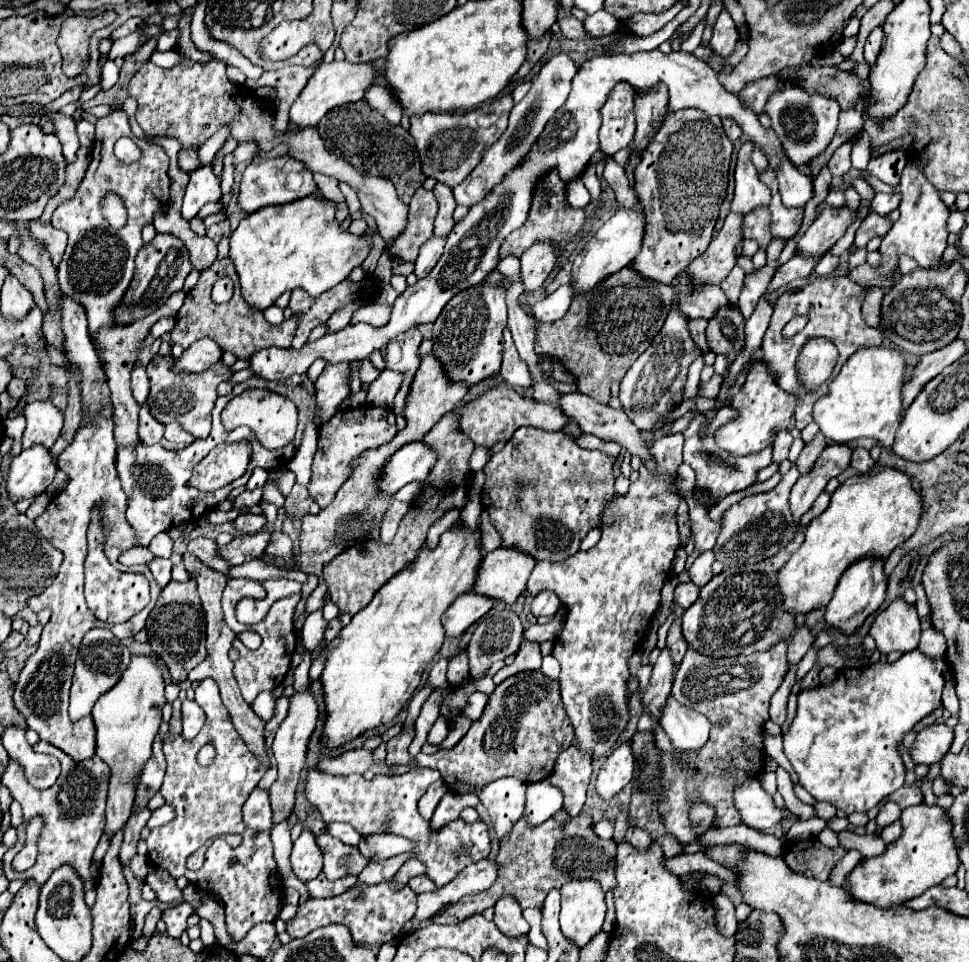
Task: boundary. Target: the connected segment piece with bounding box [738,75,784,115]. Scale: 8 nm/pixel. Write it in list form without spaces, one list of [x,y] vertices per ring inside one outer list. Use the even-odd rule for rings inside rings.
[[[772,75],[772,77],[768,77],[768,79],[758,79],[758,81],[748,83],[748,85],[738,93],[738,97],[740,97],[740,101],[742,101],[744,107],[748,107],[748,109],[752,109],[756,115],[760,115],[762,109],[764,109],[764,103],[768,101],[768,97],[770,97],[774,91],[778,91],[782,85],[784,85],[784,81],[778,81],[778,79]]]

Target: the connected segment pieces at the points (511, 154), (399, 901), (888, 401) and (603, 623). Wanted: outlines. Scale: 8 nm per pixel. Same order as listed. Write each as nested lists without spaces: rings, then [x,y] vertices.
[[[558,53],[554,57],[550,57],[544,67],[540,69],[540,73],[536,75],[536,79],[532,81],[532,87],[528,91],[528,95],[512,107],[510,111],[510,125],[504,131],[504,135],[486,151],[484,159],[476,165],[476,169],[468,175],[468,179],[464,179],[460,185],[456,185],[454,197],[458,199],[458,205],[466,205],[472,207],[476,205],[496,183],[500,183],[500,179],[512,171],[512,167],[520,165],[520,159],[528,153],[528,147],[532,147],[532,143],[536,143],[540,131],[544,129],[544,125],[548,123],[548,119],[556,113],[556,109],[560,105],[564,105],[564,99],[568,99],[568,91],[570,91],[570,83],[576,75],[576,65],[570,59],[568,53]]]
[[[392,881],[374,887],[360,887],[356,883],[356,887],[346,895],[338,895],[332,899],[308,899],[304,905],[298,905],[298,913],[290,921],[286,921],[286,933],[290,937],[304,937],[318,927],[342,923],[350,929],[358,945],[380,945],[394,941],[402,925],[408,919],[412,919],[414,913],[416,913],[416,893],[410,887],[404,887],[402,891],[392,891]]]
[[[864,347],[844,367],[838,377],[830,383],[828,395],[814,403],[814,423],[826,439],[834,443],[850,443],[860,437],[874,437],[882,447],[892,447],[896,427],[902,419],[902,383],[904,383],[904,359],[898,351],[888,347]]]
[[[662,435],[656,439],[648,453],[656,461],[654,473],[640,465],[638,481],[630,485],[626,495],[616,495],[608,507],[600,513],[600,541],[590,551],[578,551],[576,555],[568,557],[560,563],[540,561],[536,563],[528,583],[526,593],[536,597],[540,591],[552,591],[558,595],[562,605],[566,607],[566,623],[562,633],[554,643],[552,655],[560,661],[560,699],[564,703],[566,715],[574,727],[574,745],[582,751],[592,755],[592,759],[608,757],[614,749],[620,733],[624,731],[630,713],[630,691],[628,691],[628,659],[634,655],[636,647],[640,647],[644,631],[652,619],[652,615],[660,607],[660,591],[672,569],[672,559],[676,549],[680,547],[678,527],[676,527],[676,509],[680,503],[678,493],[672,487],[672,479],[676,475],[678,465],[682,463],[682,443],[684,437],[676,435]]]

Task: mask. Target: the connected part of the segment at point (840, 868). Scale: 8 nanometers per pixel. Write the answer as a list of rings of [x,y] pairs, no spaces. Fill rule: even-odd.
[[[848,851],[848,855],[842,857],[842,861],[834,867],[834,873],[832,873],[830,881],[832,881],[834,885],[842,885],[842,879],[858,865],[860,859],[862,859],[862,855],[860,855],[858,851]]]

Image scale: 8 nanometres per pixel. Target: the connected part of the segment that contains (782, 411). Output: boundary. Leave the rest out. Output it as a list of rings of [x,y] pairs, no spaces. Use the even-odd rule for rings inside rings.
[[[756,361],[750,367],[746,383],[734,395],[732,407],[736,407],[740,411],[740,419],[734,419],[732,423],[720,427],[720,431],[716,431],[716,443],[718,443],[718,447],[730,451],[732,455],[748,455],[748,453],[762,451],[768,443],[772,443],[772,439],[778,431],[788,429],[790,419],[796,409],[796,397],[784,393],[784,389],[780,389],[776,385],[776,381],[768,375],[766,365]]]

